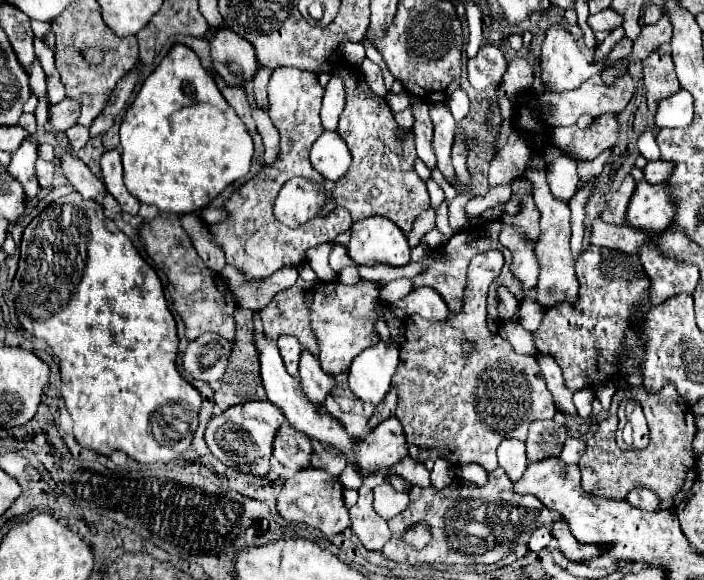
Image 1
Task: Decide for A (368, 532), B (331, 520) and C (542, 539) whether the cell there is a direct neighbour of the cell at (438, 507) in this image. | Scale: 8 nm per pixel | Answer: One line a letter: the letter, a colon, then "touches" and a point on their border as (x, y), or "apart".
A: touches (390, 534)
B: apart
C: touches (535, 529)

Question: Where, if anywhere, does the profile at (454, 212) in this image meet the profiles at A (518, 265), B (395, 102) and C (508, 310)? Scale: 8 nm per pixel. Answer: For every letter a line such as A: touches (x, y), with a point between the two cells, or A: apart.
A: apart
B: apart
C: apart

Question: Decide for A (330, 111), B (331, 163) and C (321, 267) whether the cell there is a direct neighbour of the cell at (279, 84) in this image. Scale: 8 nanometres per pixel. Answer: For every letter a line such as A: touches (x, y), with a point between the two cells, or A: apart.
A: touches (320, 110)
B: touches (311, 163)
C: touches (313, 247)

